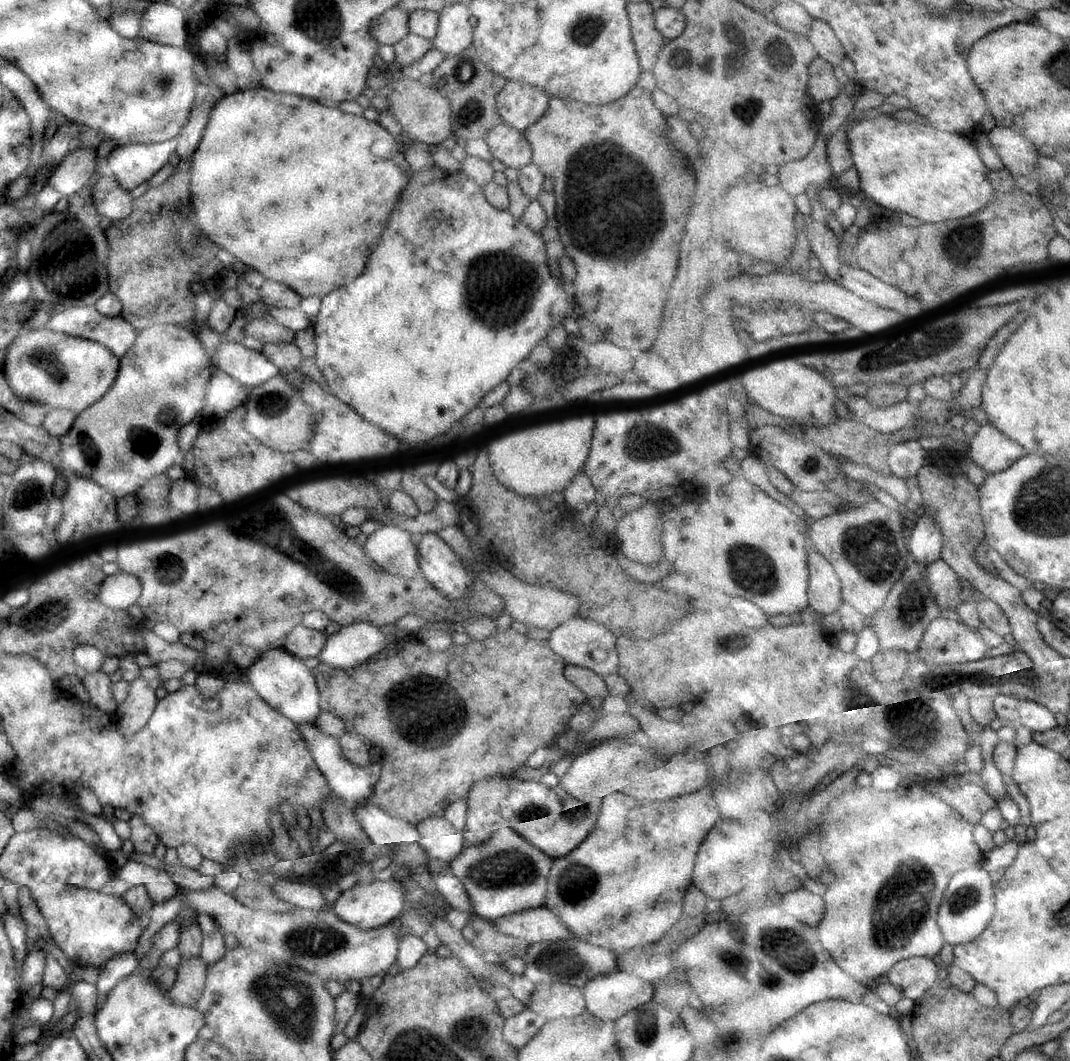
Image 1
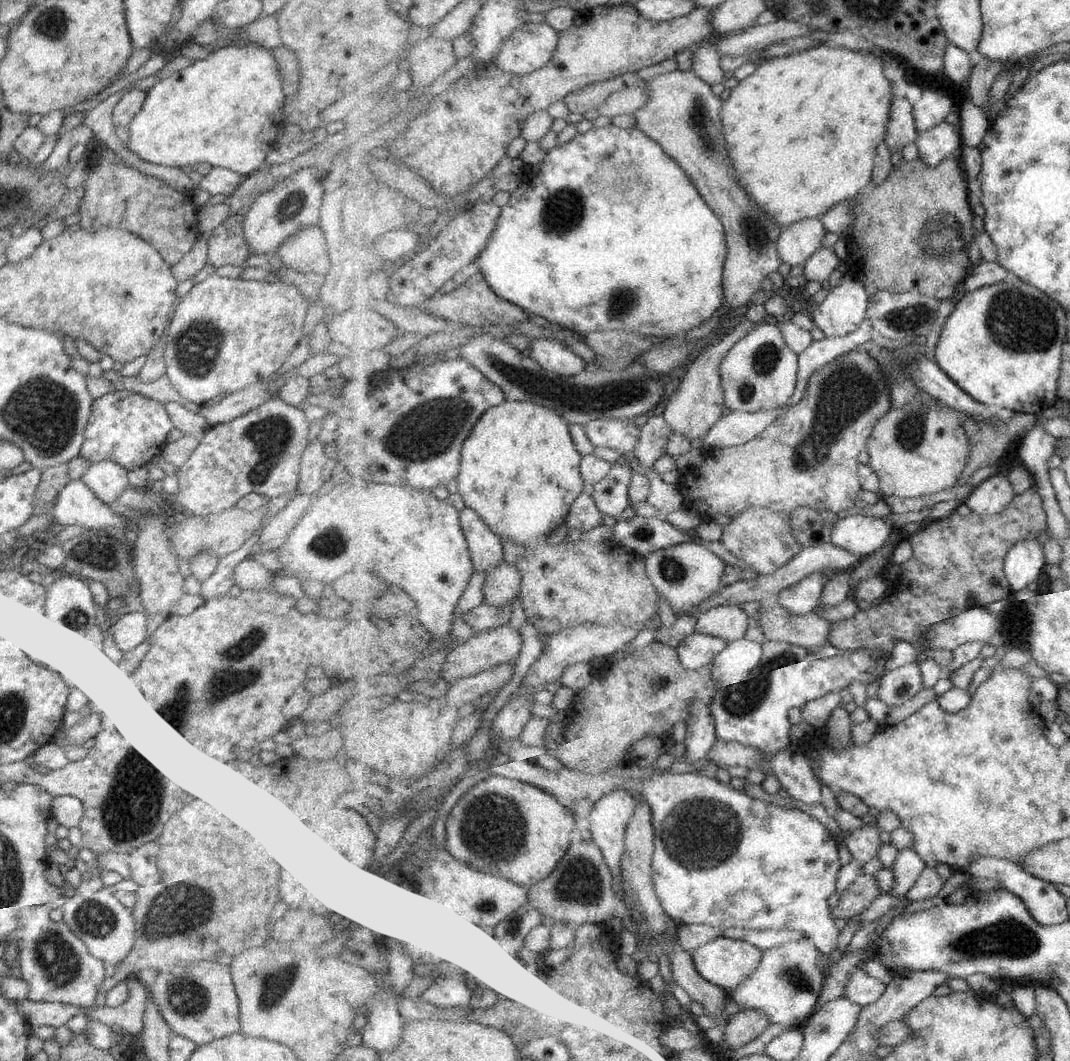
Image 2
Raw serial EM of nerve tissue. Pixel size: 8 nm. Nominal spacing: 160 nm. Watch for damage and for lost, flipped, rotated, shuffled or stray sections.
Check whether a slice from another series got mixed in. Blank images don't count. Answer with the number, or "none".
none

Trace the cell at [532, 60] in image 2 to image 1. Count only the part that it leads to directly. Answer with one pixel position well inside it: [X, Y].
[518, 105]

